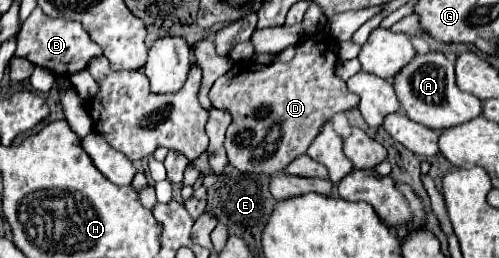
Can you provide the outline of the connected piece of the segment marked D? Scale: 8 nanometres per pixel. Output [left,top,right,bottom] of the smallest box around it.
[212,31,360,175]

